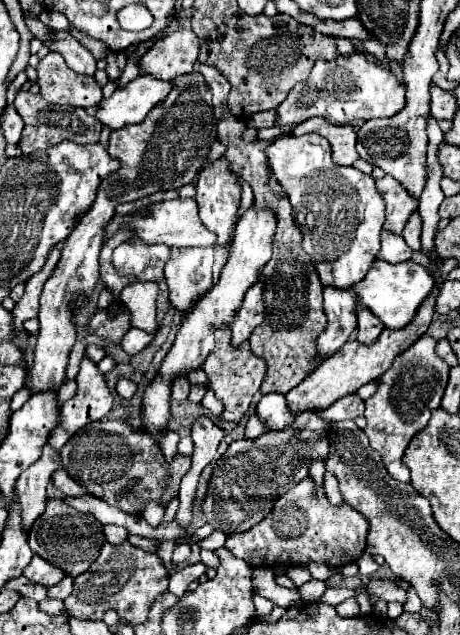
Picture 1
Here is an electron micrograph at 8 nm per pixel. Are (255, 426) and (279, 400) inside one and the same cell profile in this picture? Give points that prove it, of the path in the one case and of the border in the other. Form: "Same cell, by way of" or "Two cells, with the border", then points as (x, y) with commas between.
Two cells, with the border (257, 413), (259, 415), (259, 418), (264, 419), (264, 421), (268, 423), (268, 431)

